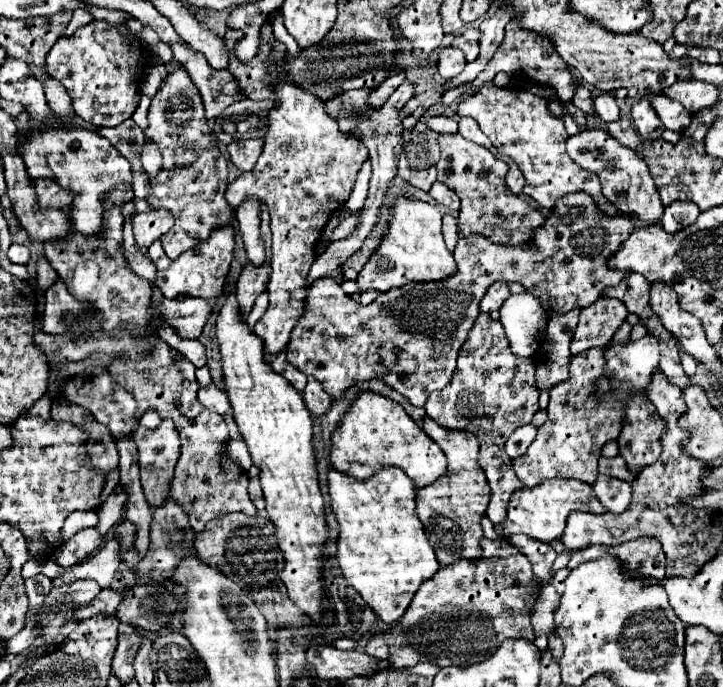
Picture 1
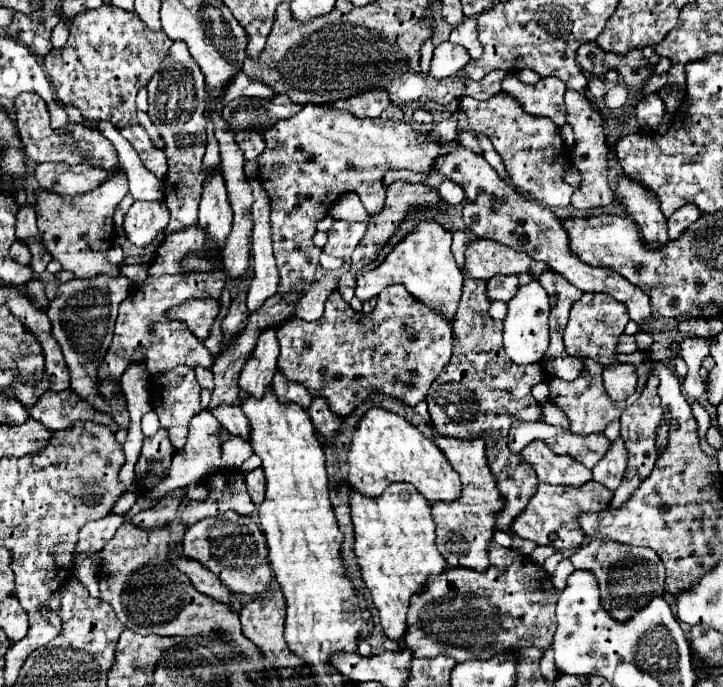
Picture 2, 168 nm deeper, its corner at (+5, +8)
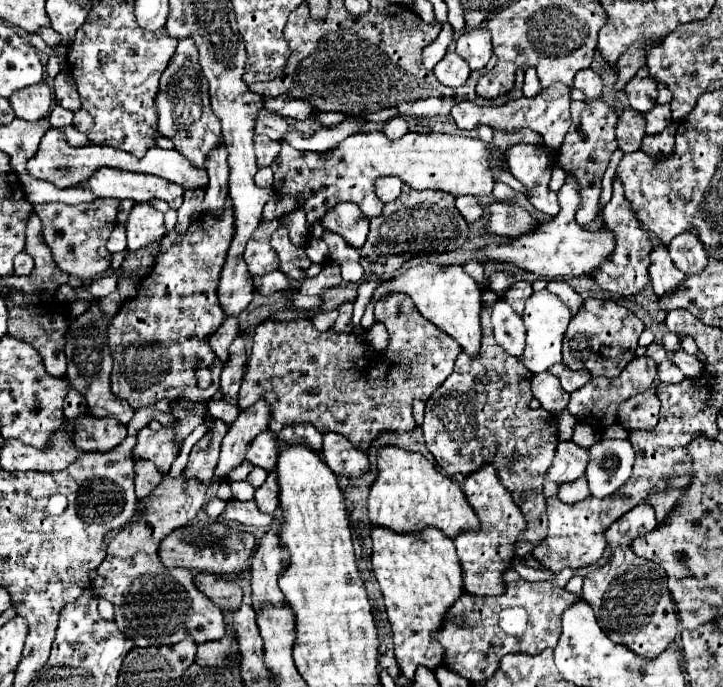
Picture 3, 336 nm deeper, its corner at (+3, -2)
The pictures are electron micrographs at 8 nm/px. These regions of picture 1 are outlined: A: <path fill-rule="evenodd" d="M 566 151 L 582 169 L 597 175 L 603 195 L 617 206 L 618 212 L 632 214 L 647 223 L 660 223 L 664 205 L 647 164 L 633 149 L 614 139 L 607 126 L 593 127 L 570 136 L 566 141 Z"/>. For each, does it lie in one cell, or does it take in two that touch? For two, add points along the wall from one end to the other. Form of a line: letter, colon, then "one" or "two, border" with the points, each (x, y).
A: one

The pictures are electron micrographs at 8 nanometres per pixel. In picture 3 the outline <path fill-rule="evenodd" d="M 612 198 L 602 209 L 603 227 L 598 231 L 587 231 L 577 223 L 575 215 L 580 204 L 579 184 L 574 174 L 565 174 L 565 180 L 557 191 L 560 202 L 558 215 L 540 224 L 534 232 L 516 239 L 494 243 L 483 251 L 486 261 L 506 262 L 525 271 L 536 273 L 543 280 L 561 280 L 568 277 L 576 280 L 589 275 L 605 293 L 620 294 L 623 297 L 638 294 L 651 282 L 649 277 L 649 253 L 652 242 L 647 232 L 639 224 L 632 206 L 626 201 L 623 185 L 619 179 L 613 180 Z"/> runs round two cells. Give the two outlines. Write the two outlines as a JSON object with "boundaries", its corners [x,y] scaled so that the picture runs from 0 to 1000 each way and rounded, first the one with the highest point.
{"boundaries":[[[[781,253],[780,266],[770,278],[770,288],[775,294],[772,313],[743,329],[739,338],[676,357],[668,365],[668,377],[710,384],[729,396],[741,397],[755,409],[776,408],[779,403],[797,408],[802,402],[817,402],[817,397],[830,390],[834,378],[849,368],[851,342],[834,330],[827,336],[812,336],[798,325],[795,313],[804,288],[801,268],[794,253]]],[[[851,259],[848,262],[848,274],[846,288],[834,301],[831,310],[835,314],[834,332],[851,342],[851,364],[849,368],[845,368],[834,378],[827,393],[817,397],[817,403],[822,405],[833,425],[837,426],[838,422],[844,424],[844,429],[858,428],[866,432],[882,428],[899,413],[898,368],[902,365],[903,357],[895,338],[884,326],[874,300],[866,293],[862,269],[856,261]]]]}

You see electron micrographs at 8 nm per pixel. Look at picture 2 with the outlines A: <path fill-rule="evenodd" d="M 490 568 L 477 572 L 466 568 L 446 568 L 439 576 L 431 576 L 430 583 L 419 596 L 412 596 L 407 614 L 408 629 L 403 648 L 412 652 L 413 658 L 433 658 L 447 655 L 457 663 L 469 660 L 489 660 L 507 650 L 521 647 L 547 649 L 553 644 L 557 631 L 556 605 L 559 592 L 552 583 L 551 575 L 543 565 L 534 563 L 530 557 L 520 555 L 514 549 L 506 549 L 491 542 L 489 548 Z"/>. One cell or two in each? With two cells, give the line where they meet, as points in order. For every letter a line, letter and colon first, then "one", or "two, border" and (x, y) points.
A: one

